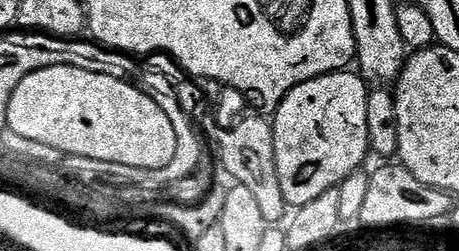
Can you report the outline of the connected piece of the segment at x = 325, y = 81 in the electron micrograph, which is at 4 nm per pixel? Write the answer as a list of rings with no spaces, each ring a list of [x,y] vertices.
[[[342,70],[340,72],[332,72],[326,76],[320,76],[311,82],[303,82],[299,86],[295,86],[295,90],[291,90],[291,94],[287,94],[282,98],[280,106],[276,112],[272,113],[271,123],[273,125],[273,141],[275,142],[275,166],[279,174],[279,186],[283,186],[283,198],[286,205],[299,209],[309,202],[314,202],[324,191],[340,186],[352,172],[358,171],[364,165],[361,163],[364,162],[365,155],[369,156],[371,152],[367,130],[367,104],[370,91],[370,85],[364,76],[353,70]]]

